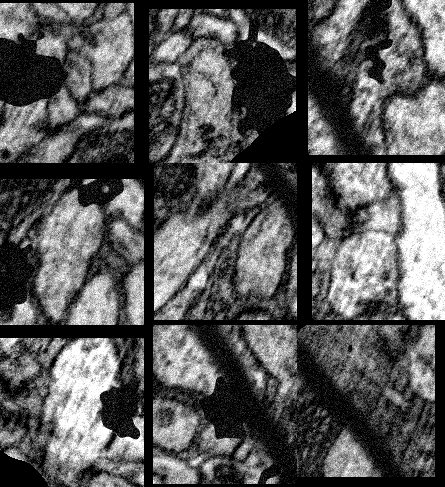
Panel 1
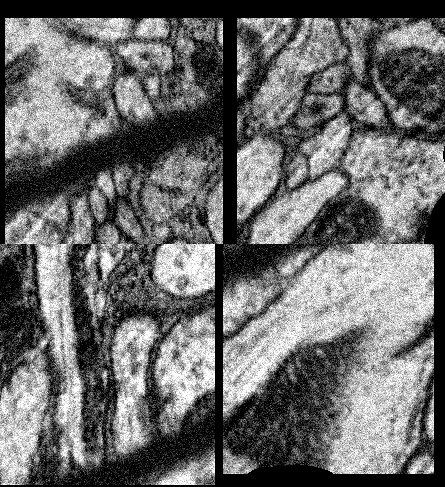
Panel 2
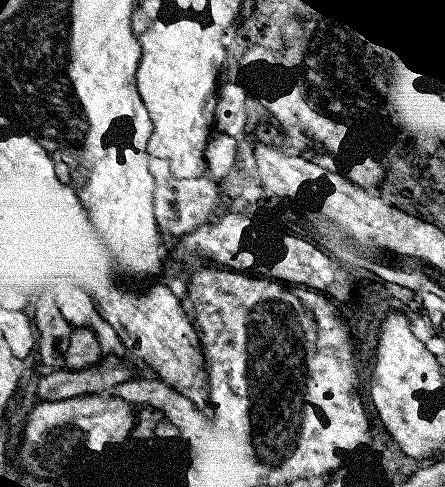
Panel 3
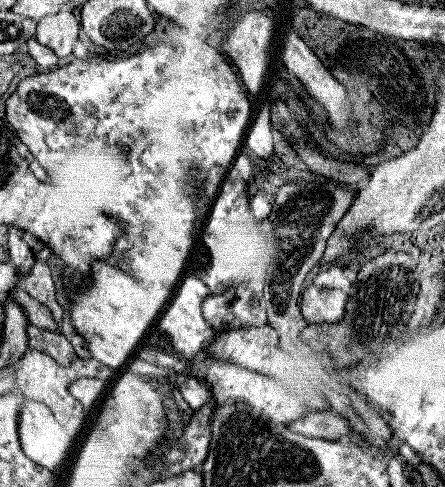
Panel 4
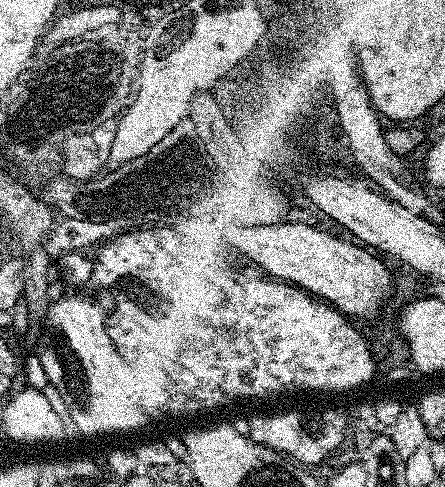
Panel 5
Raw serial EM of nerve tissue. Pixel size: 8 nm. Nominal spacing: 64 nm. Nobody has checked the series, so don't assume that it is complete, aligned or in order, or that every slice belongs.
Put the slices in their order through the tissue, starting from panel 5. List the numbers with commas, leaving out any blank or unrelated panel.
5, 4, 1, 2, 3

